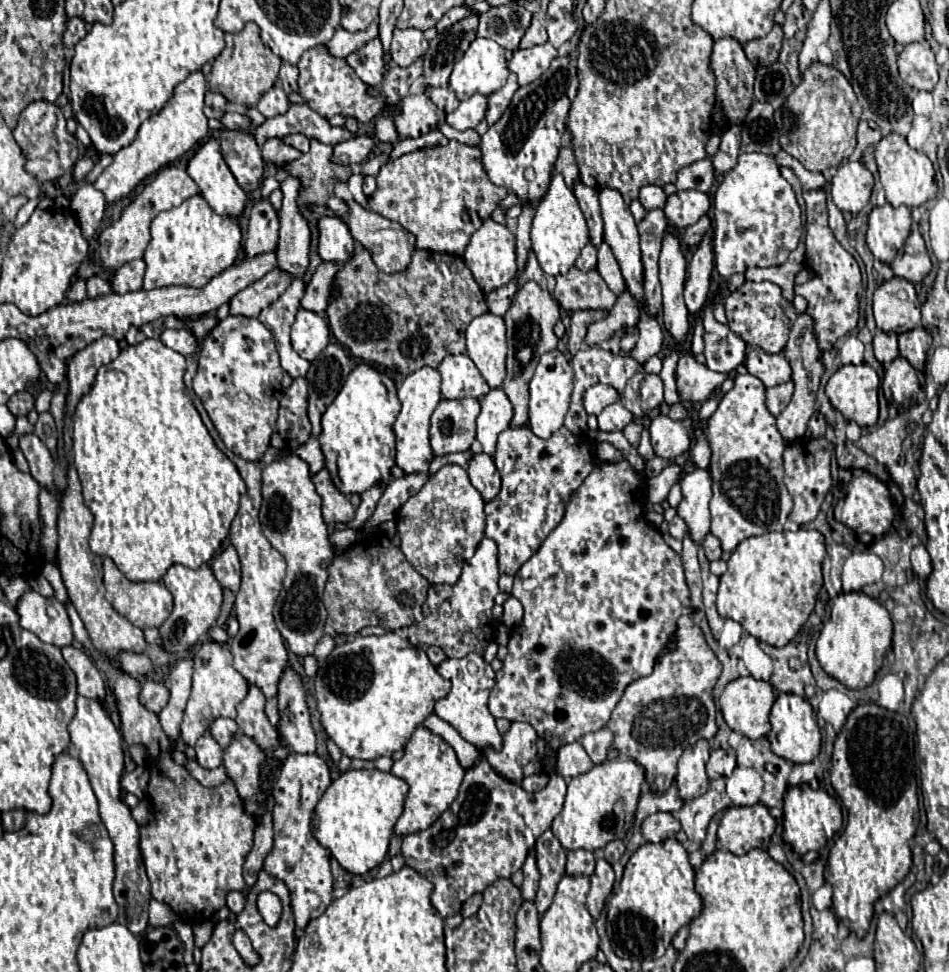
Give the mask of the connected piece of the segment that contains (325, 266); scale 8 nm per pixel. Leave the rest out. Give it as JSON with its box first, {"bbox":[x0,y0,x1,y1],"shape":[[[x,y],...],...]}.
{"bbox":[300,262,342,316],"shape":[[[322,262],[318,266],[318,270],[312,276],[312,282],[306,286],[306,294],[300,302],[300,306],[304,310],[326,316],[326,306],[328,306],[330,294],[332,294],[332,280],[340,268],[342,268],[342,264],[328,264],[328,262]]]}

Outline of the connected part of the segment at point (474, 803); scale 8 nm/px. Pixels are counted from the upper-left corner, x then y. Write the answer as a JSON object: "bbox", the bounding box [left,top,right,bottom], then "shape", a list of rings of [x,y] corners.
{"bbox":[402,758,566,918],"shape":[[[484,758],[472,768],[468,768],[458,798],[450,804],[450,808],[428,830],[408,834],[402,844],[406,866],[414,868],[420,876],[424,876],[434,884],[432,904],[440,912],[440,916],[448,918],[460,914],[464,900],[468,900],[472,894],[484,892],[486,886],[490,886],[494,880],[510,878],[514,872],[518,872],[526,860],[526,854],[535,845],[534,834],[542,834],[544,830],[548,830],[554,816],[562,810],[564,794],[566,794],[566,782],[558,774],[550,776],[550,782],[544,790],[530,793],[522,790],[520,784],[508,782],[502,776],[498,776]]]}

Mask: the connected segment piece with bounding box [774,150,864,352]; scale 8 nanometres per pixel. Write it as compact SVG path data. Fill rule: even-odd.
M780 150L774 156L778 166L792 168L794 174L798 176L806 200L806 257L808 268L814 272L812 280L806 284L794 286L794 294L800 294L808 302L808 314L814 318L814 330L818 334L818 344L820 350L828 350L834 346L838 338L848 334L850 330L856 328L858 324L858 304L860 304L860 294L864 292L862 286L862 274L858 268L858 262L854 260L852 254L848 254L838 240L834 238L830 226L828 226L828 212L826 212L826 180L820 172L810 172L806 170L796 158Z

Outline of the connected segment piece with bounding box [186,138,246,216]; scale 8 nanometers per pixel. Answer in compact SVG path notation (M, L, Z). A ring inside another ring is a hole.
M210 138L208 142L204 142L194 154L192 158L188 160L188 166L186 166L186 172L188 176L198 184L198 190L200 190L200 196L210 204L210 208L218 214L232 214L232 216L240 216L242 210L244 210L244 204L246 204L246 192L238 186L236 178L232 176L230 168L226 166L222 154L220 154L220 144L218 140Z

